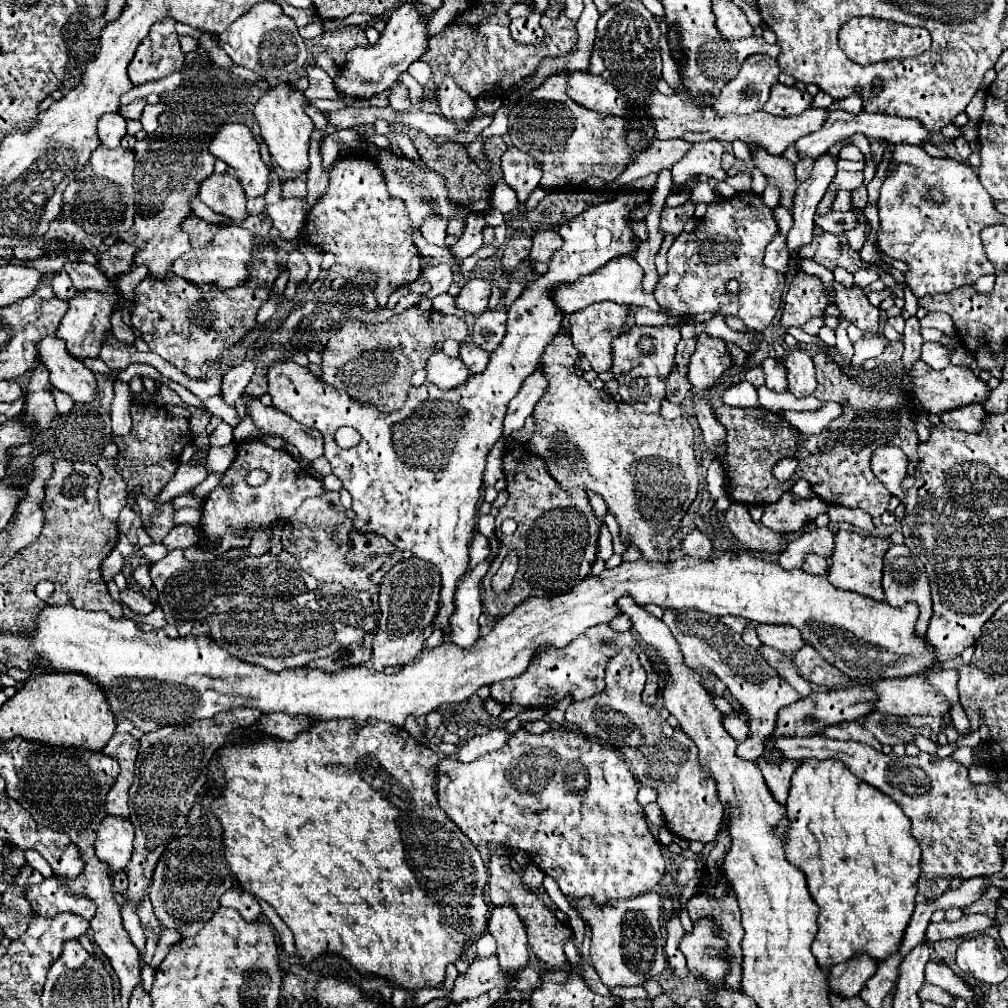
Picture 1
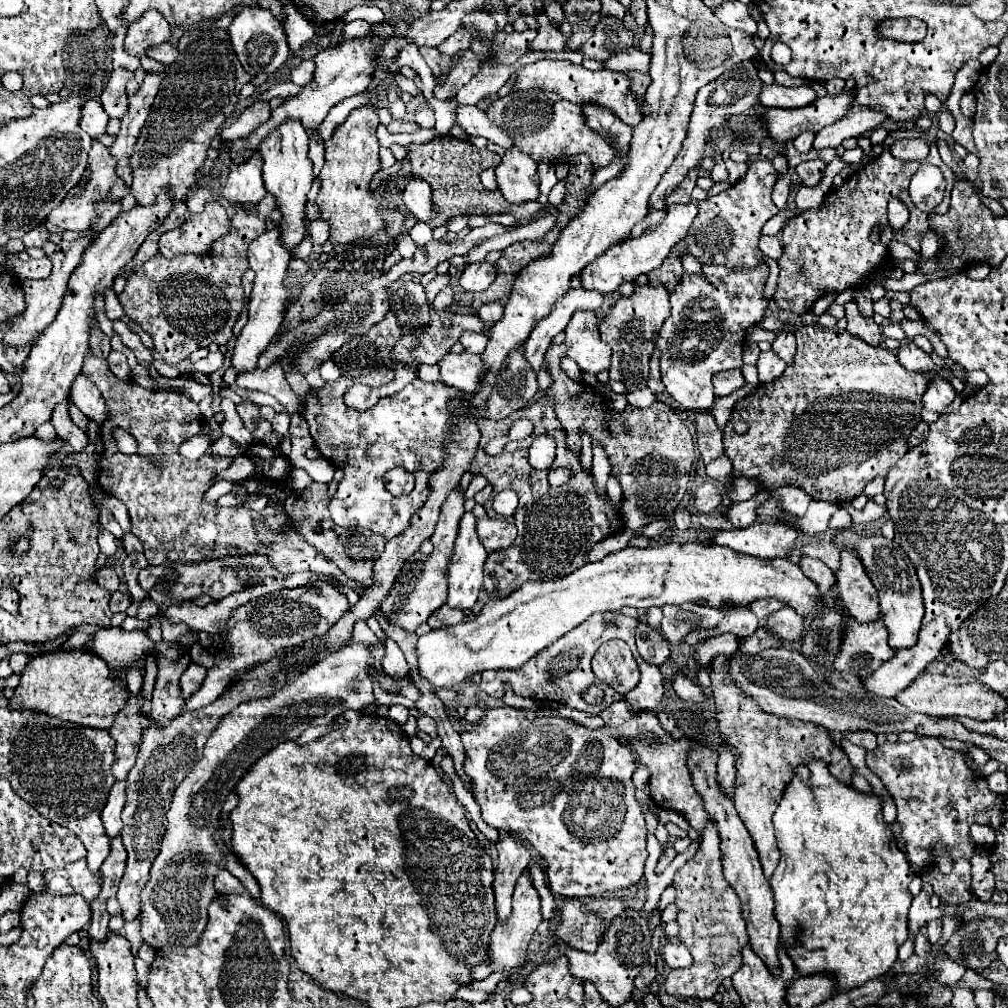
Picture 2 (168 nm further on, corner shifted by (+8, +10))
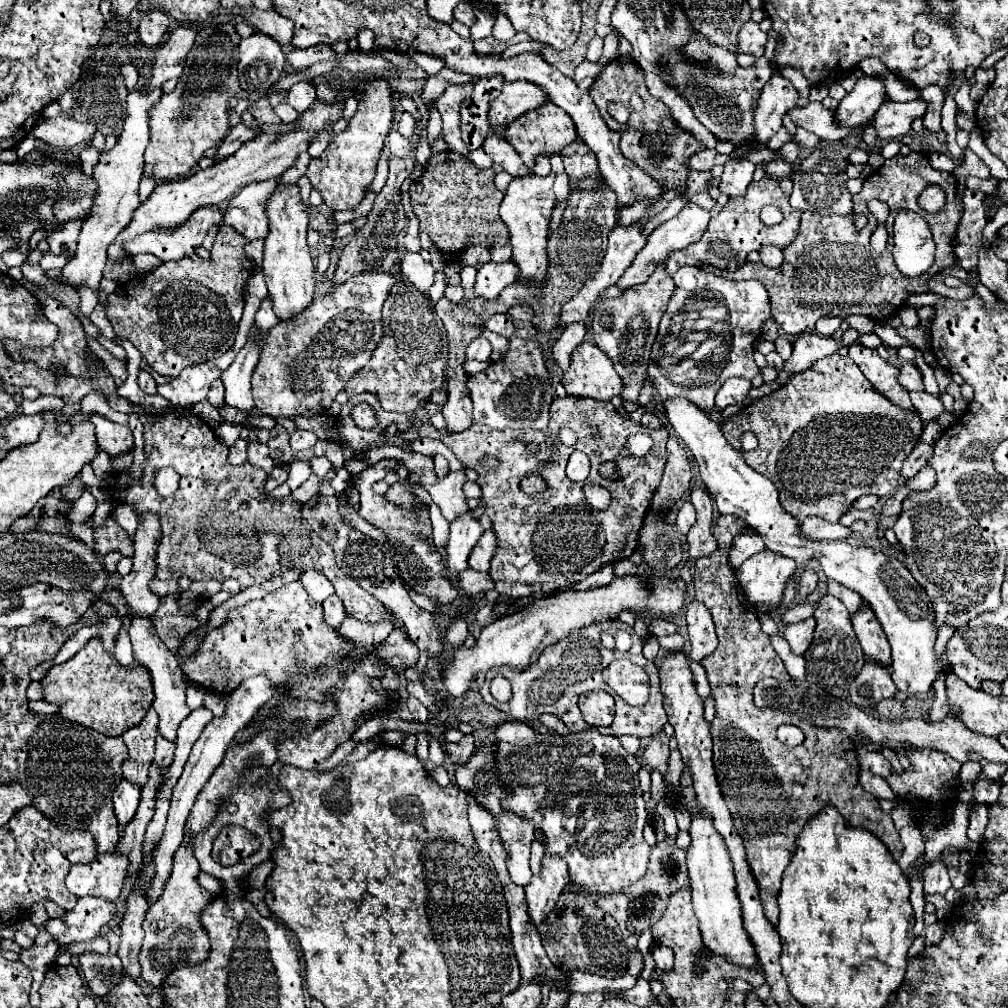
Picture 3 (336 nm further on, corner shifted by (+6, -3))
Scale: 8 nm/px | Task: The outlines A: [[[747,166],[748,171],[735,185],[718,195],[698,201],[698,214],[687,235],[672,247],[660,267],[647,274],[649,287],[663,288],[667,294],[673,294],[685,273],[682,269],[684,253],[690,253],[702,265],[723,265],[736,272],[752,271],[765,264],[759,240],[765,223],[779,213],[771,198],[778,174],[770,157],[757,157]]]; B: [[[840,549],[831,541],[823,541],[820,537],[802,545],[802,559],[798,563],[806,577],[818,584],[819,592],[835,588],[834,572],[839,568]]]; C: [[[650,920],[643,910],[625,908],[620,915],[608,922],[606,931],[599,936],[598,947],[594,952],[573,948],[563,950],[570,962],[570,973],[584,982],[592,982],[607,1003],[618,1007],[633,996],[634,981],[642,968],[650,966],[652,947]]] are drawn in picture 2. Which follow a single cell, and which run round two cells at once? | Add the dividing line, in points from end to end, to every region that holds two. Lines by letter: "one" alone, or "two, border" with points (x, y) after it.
A: one
B: two, border (803, 555), (807, 554), (819, 558), (833, 572)
C: one

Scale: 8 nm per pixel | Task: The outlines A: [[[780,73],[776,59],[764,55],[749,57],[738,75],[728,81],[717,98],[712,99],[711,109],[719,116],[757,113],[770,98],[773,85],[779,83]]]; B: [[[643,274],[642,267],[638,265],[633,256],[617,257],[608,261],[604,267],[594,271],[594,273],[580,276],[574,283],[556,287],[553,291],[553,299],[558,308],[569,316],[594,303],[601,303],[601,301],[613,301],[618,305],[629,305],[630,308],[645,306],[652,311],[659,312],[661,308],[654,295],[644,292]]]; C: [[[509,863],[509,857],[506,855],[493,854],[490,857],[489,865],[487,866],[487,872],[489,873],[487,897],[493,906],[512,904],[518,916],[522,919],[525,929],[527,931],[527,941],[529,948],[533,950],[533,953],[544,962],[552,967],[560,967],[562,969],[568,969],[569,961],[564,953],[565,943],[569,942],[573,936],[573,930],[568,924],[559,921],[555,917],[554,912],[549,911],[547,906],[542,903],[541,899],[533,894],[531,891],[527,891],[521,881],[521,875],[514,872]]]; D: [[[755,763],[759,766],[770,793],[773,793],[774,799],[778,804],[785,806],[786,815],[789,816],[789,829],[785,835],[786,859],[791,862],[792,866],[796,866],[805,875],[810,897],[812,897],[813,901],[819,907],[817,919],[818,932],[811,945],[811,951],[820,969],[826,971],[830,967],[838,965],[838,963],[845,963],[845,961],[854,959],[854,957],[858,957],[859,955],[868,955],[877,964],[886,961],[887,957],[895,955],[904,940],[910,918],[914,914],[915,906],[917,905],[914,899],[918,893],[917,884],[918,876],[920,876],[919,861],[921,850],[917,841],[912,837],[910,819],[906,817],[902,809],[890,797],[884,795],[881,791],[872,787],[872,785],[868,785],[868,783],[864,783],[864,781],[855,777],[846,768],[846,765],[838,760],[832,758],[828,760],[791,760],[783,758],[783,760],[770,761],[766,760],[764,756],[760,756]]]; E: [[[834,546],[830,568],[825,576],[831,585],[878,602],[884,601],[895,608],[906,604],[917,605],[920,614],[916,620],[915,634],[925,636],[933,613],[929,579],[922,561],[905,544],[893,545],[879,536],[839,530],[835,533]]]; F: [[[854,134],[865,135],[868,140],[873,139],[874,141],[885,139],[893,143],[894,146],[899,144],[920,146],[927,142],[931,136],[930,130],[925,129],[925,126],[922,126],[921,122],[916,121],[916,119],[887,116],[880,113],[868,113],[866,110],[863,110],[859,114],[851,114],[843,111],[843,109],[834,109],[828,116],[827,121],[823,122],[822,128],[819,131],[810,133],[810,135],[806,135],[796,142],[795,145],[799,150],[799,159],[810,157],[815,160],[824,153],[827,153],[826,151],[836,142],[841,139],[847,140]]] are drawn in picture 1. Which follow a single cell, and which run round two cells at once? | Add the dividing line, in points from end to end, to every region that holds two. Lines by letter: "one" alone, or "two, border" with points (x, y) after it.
A: one
B: one
C: one
D: two, border (801, 760), (790, 777), (785, 805)
E: two, border (890, 543), (882, 559), (881, 589), (884, 600)
F: one

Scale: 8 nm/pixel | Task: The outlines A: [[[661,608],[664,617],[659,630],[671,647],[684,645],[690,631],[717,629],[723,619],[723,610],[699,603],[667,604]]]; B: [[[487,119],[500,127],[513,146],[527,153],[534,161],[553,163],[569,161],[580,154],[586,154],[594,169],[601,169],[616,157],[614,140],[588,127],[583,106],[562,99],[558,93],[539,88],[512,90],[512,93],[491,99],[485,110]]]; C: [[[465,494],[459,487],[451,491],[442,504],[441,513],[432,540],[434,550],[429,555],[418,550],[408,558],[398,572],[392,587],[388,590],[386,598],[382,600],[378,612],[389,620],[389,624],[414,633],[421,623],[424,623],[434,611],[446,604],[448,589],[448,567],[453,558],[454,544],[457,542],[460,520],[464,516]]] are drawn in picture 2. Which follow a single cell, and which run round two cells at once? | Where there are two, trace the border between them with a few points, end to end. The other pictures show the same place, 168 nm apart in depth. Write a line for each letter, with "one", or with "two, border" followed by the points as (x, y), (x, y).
A: one
B: one
C: one

